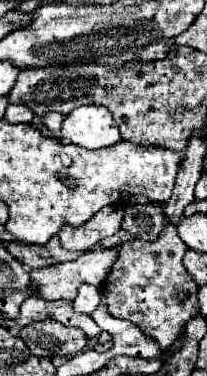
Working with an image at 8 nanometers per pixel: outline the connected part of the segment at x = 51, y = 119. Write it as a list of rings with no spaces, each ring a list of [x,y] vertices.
[[[50,111],[50,113],[46,113],[42,119],[44,119],[46,129],[50,129],[50,131],[54,133],[54,131],[58,131],[58,129],[60,129],[60,123],[62,123],[64,115],[62,115],[62,113],[56,113],[56,111]]]

